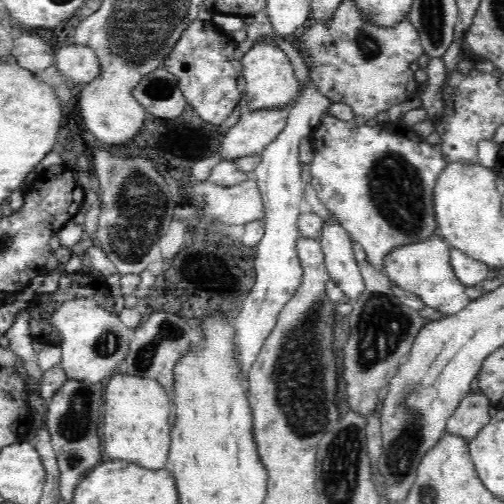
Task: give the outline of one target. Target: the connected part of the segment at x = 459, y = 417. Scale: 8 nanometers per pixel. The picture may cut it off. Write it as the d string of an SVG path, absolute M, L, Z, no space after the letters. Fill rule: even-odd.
M469 390L459 401L454 409L454 412L450 415L450 418L446 423L446 431L450 433L461 434L466 442L468 442L488 421L491 420L488 415L488 408L492 405L492 402L488 400L486 394L479 390Z

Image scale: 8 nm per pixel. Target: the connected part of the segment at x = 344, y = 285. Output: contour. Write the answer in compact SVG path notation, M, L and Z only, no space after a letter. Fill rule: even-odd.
M334 216L321 218L320 243L329 278L344 292L344 300L359 297L364 283L356 265L352 239L341 222Z

